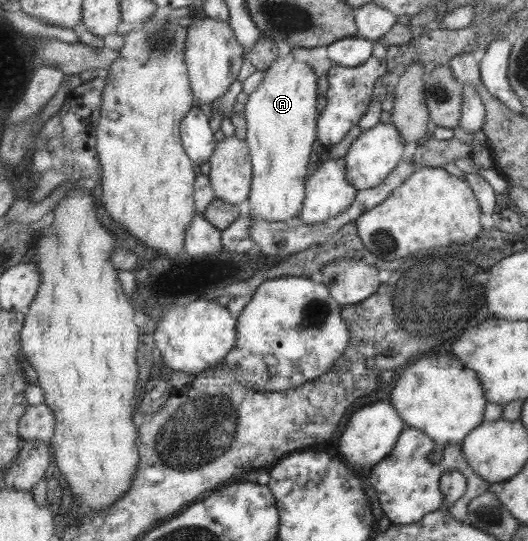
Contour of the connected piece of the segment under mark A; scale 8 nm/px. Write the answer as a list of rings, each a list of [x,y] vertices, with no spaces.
[[[290,53],[275,59],[264,74],[256,90],[247,95],[242,112],[246,122],[244,140],[253,168],[248,215],[251,219],[281,223],[298,216],[306,198],[305,174],[315,142],[317,78],[307,63],[296,61]]]

